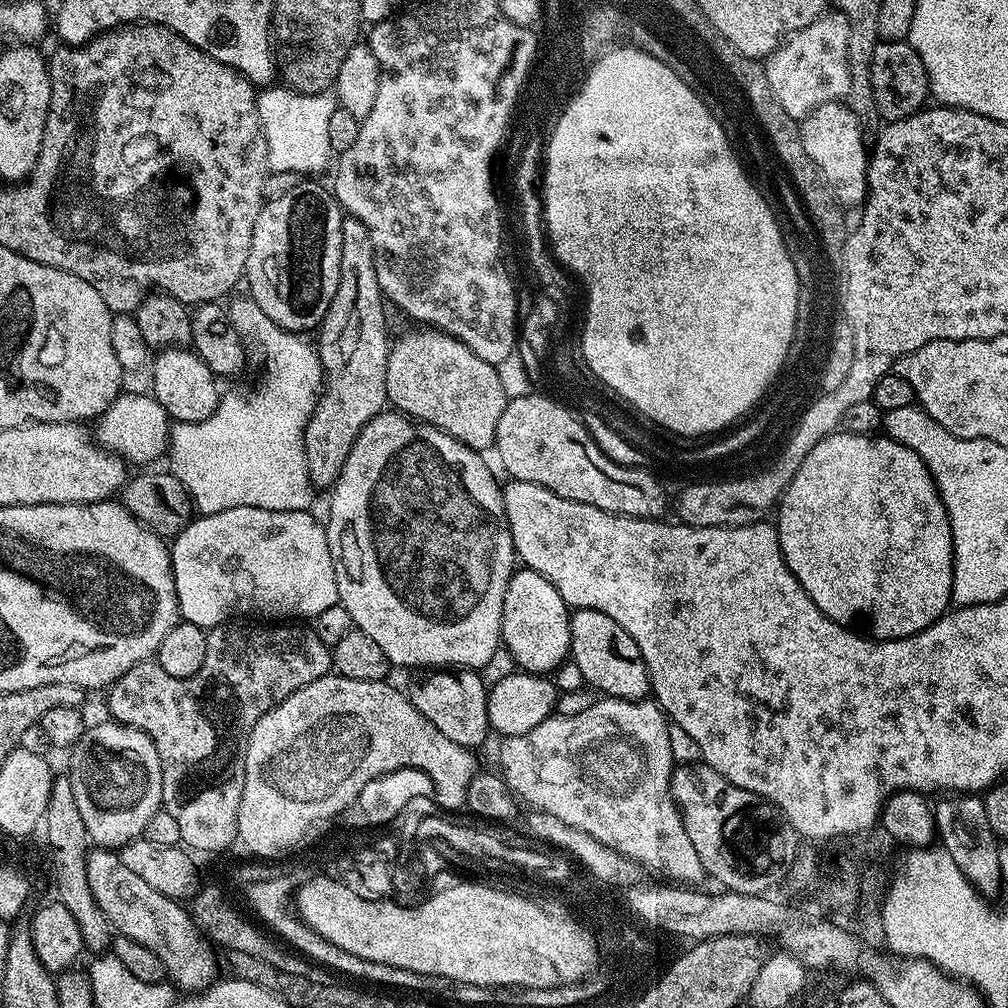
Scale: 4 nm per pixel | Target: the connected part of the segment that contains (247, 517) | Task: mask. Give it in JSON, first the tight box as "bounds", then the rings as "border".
{"bounds":[170,506,338,630],"border":[[[234,506],[222,513],[210,513],[208,515],[197,515],[189,520],[182,531],[171,541],[170,551],[172,554],[172,573],[174,574],[174,590],[176,591],[176,602],[180,607],[179,619],[193,624],[205,630],[216,628],[220,624],[231,621],[233,618],[264,618],[260,616],[273,616],[276,622],[285,618],[296,618],[292,616],[308,616],[314,618],[322,614],[322,610],[330,610],[330,606],[338,603],[338,582],[334,562],[328,545],[328,534],[323,523],[320,524],[311,516],[311,511],[302,512],[275,512],[274,510],[262,510],[254,506]]]}

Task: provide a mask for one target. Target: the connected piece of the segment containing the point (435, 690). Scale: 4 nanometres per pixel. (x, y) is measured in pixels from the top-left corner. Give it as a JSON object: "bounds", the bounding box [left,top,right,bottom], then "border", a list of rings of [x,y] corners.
{"bounds":[410,670,490,749],"border":[[[436,670],[425,680],[420,680],[413,686],[410,691],[410,699],[412,705],[420,711],[427,720],[434,722],[434,726],[438,726],[438,730],[442,730],[442,734],[446,734],[446,738],[450,738],[450,742],[458,742],[458,746],[479,749],[479,744],[483,742],[487,736],[490,736],[488,726],[488,688],[481,678],[479,671],[476,670]]]}

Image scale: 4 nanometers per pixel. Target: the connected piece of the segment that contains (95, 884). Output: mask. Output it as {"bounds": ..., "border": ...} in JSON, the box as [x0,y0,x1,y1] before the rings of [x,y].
{"bounds":[86,848,217,993],"border":[[[107,848],[89,851],[86,873],[93,896],[111,927],[121,936],[142,942],[146,950],[154,950],[154,954],[162,958],[167,979],[181,993],[203,992],[217,979],[213,945],[205,939],[191,913],[179,901],[166,894],[158,894],[154,886],[149,886],[144,879],[138,878],[138,874],[133,874],[123,865],[120,856]]]}

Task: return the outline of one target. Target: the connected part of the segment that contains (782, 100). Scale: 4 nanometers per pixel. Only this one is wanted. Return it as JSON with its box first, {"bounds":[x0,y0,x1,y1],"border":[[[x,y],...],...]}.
{"bounds":[763,10,850,121],"border":[[[832,10],[810,22],[801,32],[792,33],[763,61],[772,96],[790,118],[803,121],[818,106],[847,97],[850,66],[846,42],[850,42],[850,26],[840,11]]]}

